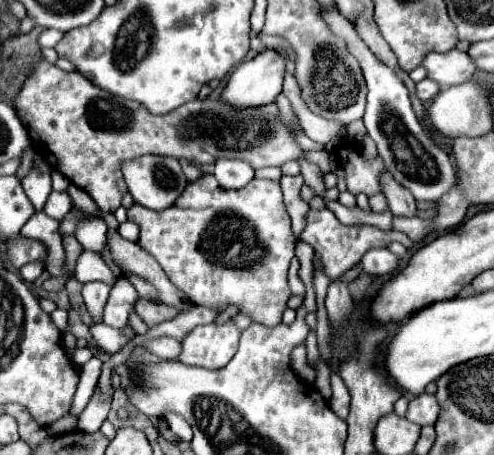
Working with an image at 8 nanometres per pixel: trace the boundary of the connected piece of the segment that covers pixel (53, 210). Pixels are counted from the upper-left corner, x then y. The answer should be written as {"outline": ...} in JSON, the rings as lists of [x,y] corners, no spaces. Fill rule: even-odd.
{"outline":[[[53,191],[49,195],[47,205],[45,205],[43,211],[59,221],[59,219],[63,219],[71,211],[71,207],[73,207],[73,203],[71,203],[71,197],[69,197],[67,191],[61,191],[61,193],[59,191]]]}

